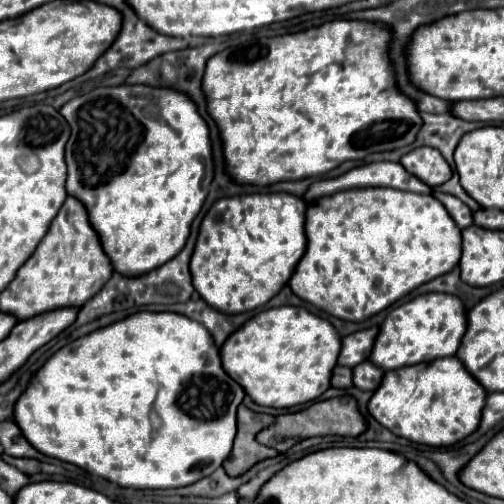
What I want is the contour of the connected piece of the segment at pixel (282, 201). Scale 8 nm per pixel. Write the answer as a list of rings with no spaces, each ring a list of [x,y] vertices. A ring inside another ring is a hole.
[[[254,193],[218,199],[206,213],[190,261],[200,297],[222,313],[244,313],[268,303],[292,277],[306,249],[306,201],[292,193]]]

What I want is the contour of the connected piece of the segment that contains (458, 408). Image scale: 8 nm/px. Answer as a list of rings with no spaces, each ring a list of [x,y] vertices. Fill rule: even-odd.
[[[444,357],[396,371],[386,371],[384,381],[368,401],[368,413],[388,431],[414,443],[446,447],[468,437],[480,423],[486,391],[456,357]]]

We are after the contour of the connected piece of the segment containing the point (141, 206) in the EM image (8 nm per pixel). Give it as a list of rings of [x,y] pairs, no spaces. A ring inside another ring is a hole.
[[[150,85],[98,87],[98,89],[92,89],[90,93],[86,93],[86,95],[80,95],[80,97],[74,97],[72,101],[68,101],[60,109],[60,113],[68,121],[68,125],[72,127],[72,137],[68,139],[68,145],[66,145],[66,165],[68,165],[66,191],[68,191],[68,195],[74,195],[76,199],[80,199],[84,203],[86,211],[90,215],[92,227],[100,235],[104,251],[108,251],[106,255],[112,259],[114,271],[124,273],[124,275],[140,275],[140,273],[148,273],[148,271],[164,265],[172,257],[176,257],[176,253],[180,253],[180,249],[184,247],[184,243],[186,243],[186,239],[190,235],[190,225],[192,225],[194,217],[200,213],[200,209],[204,205],[204,199],[206,199],[206,195],[210,191],[212,179],[214,179],[210,127],[204,121],[204,117],[198,113],[198,107],[190,99],[190,95],[180,93],[178,89],[152,89]]]

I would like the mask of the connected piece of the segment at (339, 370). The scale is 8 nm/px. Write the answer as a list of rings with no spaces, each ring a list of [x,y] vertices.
[[[336,367],[332,371],[332,381],[330,381],[332,387],[338,387],[338,389],[346,389],[346,387],[352,387],[352,369],[348,367]]]

